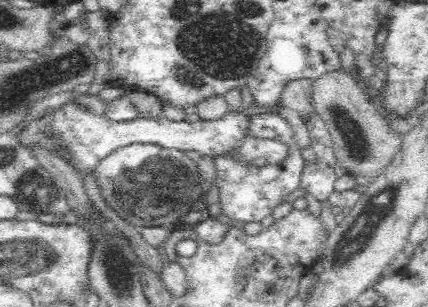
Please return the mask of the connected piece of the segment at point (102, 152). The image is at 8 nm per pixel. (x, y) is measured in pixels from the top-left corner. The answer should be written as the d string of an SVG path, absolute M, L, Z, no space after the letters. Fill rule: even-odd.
M68 102L61 108L45 114L38 120L32 120L25 129L19 133L19 140L24 147L30 143L39 143L48 150L52 150L52 142L46 138L50 131L61 135L61 143L73 153L71 165L80 176L84 169L95 169L114 149L132 143L152 143L166 149L179 149L179 151L198 151L203 156L223 156L236 154L236 158L244 164L264 167L279 164L286 156L289 147L278 140L254 137L249 134L249 124L256 115L278 114L284 107L278 105L270 108L260 107L256 102L248 109L234 109L228 111L223 117L214 120L199 120L196 123L159 118L135 118L128 121L109 121L104 116L97 116L90 110L83 108L75 102Z

